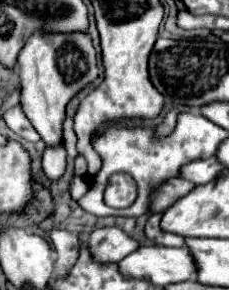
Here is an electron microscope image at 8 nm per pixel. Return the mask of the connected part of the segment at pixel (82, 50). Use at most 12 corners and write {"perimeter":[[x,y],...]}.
{"perimeter":[[35,31],[21,109],[47,145],[99,77],[89,33]]}

